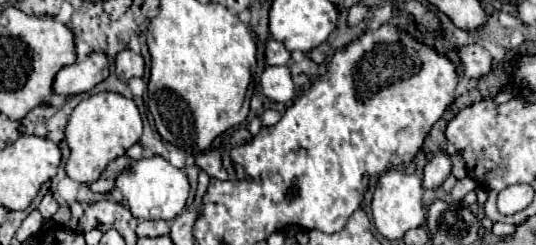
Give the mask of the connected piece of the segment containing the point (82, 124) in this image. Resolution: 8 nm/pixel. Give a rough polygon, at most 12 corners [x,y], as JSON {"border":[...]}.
{"border":[[118,93],[70,115],[66,175],[94,183],[142,137],[142,117]]}

